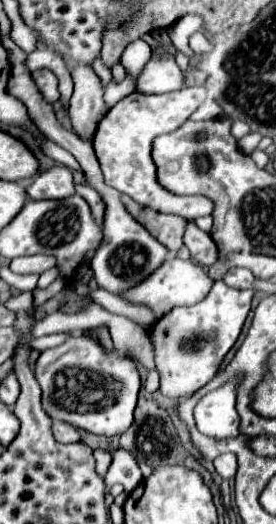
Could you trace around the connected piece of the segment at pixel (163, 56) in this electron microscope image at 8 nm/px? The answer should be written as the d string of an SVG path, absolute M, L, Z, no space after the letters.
M167 30L151 32L151 36L159 42L159 46L151 50L149 62L139 72L137 90L143 94L163 94L163 92L185 88L183 74L181 74L175 58L165 52L165 48L171 46L171 38L169 38Z

